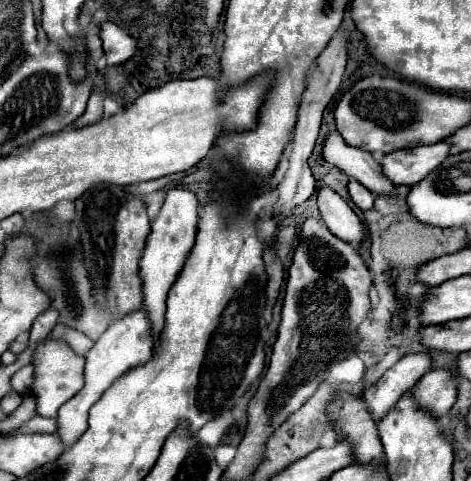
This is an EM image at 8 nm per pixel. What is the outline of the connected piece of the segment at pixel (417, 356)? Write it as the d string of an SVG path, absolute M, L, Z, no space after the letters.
M409 353L399 359L389 371L385 371L385 375L363 393L373 419L379 421L407 389L417 385L417 381L429 369L431 357L427 353Z

